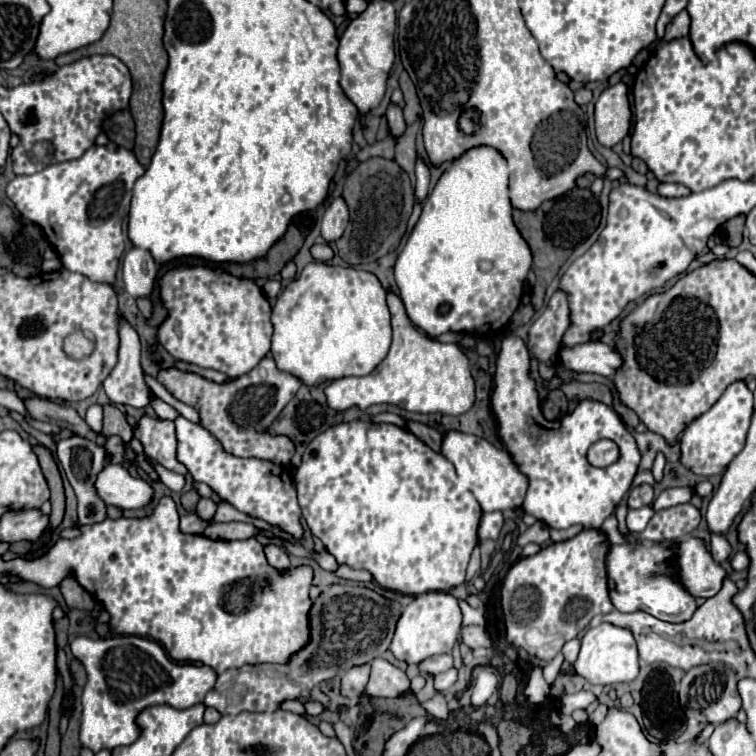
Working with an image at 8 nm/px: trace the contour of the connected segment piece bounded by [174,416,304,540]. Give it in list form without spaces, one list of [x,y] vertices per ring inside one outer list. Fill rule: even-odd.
[[[180,416],[176,422],[178,450],[176,458],[194,480],[206,482],[222,500],[234,504],[240,512],[260,518],[270,526],[278,526],[282,532],[290,534],[294,540],[302,540],[304,528],[300,524],[302,510],[296,500],[296,486],[292,472],[286,466],[278,466],[268,460],[258,458],[238,458],[222,448],[222,444],[200,424],[194,424]]]

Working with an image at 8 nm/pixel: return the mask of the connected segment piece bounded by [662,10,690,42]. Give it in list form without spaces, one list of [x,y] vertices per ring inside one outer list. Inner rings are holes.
[[[680,12],[668,26],[666,26],[666,34],[662,38],[662,42],[670,42],[670,40],[676,40],[676,38],[684,38],[688,36],[688,30],[690,30],[690,16],[688,12]]]

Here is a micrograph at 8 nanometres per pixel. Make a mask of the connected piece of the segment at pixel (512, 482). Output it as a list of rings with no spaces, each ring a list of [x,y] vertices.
[[[450,432],[450,436],[444,438],[442,454],[454,464],[458,478],[462,484],[474,494],[480,508],[484,512],[494,510],[508,510],[508,508],[520,508],[528,490],[528,478],[518,470],[512,454],[504,448],[496,448],[484,438],[462,434],[462,432]]]

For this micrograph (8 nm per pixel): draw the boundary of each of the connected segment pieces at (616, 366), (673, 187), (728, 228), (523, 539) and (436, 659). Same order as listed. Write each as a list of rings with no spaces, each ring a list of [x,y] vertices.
[[[586,342],[574,348],[562,348],[560,360],[554,364],[558,368],[572,368],[576,372],[596,372],[600,376],[612,378],[624,364],[624,356],[612,346],[602,342]]]
[[[660,184],[658,194],[668,196],[668,198],[678,198],[678,196],[688,196],[690,190],[686,186],[682,186],[682,184]]]
[[[736,216],[728,220],[722,228],[724,232],[724,244],[726,246],[740,246],[742,242],[742,230],[744,230],[744,216]]]
[[[536,522],[534,526],[530,526],[526,532],[522,532],[522,534],[518,534],[518,538],[516,538],[516,544],[518,546],[526,546],[526,544],[530,544],[530,542],[536,542],[536,544],[544,544],[544,542],[548,542],[550,540],[550,528],[546,526],[546,524],[542,524],[542,522]]]
[[[438,654],[438,656],[430,656],[426,658],[422,664],[420,664],[420,670],[422,674],[440,674],[440,672],[446,672],[454,666],[454,660],[452,660],[452,654]]]

